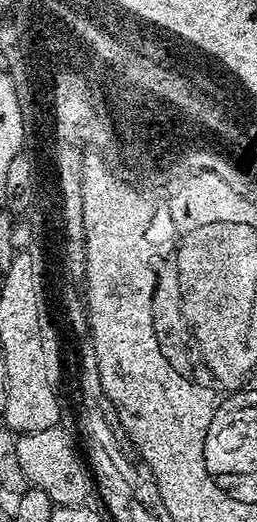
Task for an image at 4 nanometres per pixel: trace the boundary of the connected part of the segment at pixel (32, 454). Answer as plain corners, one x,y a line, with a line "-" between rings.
61,426
50,430
34,430
17,435
16,449
18,463
22,465
22,474
26,474
29,485
46,490
53,505
80,506
90,496
90,473
85,457
78,447
74,436
64,431

